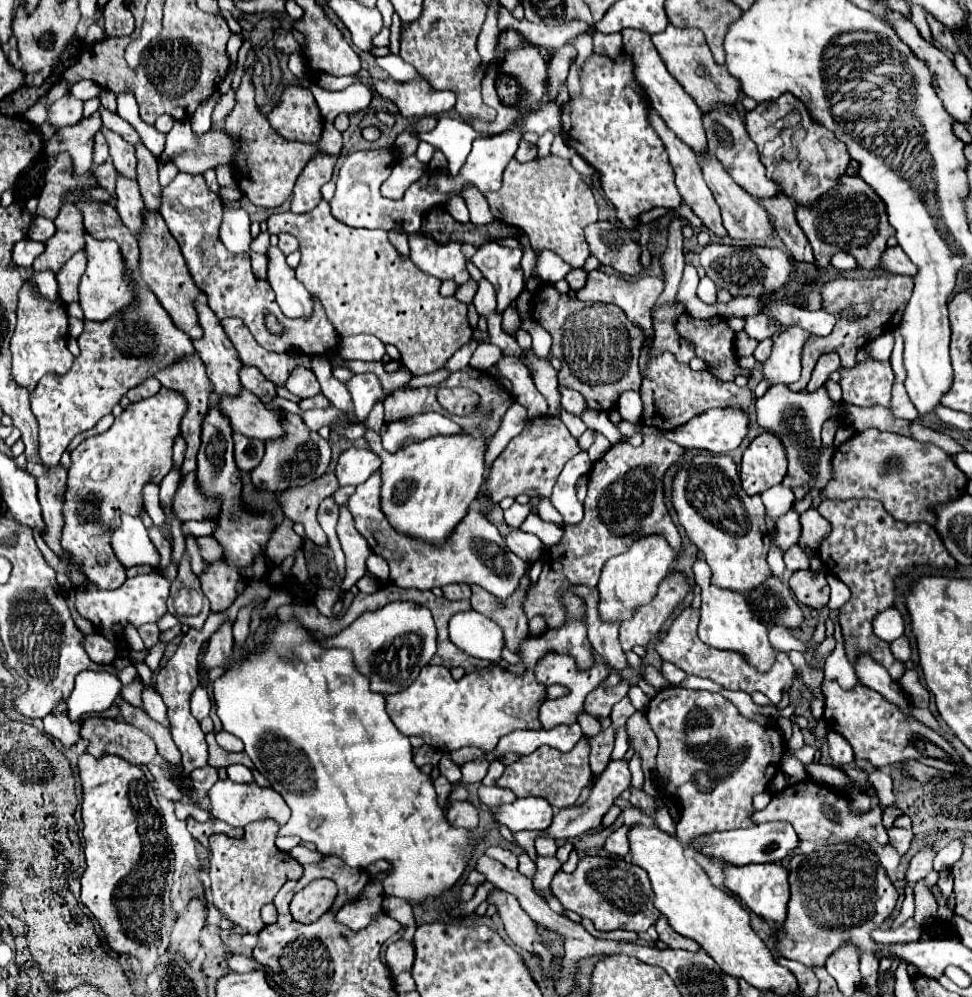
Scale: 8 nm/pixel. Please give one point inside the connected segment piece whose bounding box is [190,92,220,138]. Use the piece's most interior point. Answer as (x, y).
(200, 123)

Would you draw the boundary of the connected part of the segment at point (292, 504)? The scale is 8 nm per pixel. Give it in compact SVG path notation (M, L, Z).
M328 472L314 482L298 488L288 488L276 496L276 502L282 506L284 518L300 522L305 526L305 535L318 546L328 546L328 538L316 520L316 510L320 502L338 490L338 478L334 472Z

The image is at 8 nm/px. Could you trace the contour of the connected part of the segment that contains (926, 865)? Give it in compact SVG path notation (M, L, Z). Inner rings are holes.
M924 848L924 850L920 850L914 858L912 858L912 862L910 862L910 868L908 868L908 872L906 872L906 878L908 878L908 882L918 882L920 878L924 878L928 872L932 872L932 860L934 860L934 852L930 850L930 848Z

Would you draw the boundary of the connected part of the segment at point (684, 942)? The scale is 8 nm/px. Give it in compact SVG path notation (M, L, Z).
M660 916L654 926L656 926L656 932L658 932L660 940L662 940L664 944L668 944L670 948L682 948L682 950L690 950L690 952L700 950L698 942L694 942L694 940L682 936L682 934L678 934L676 930L672 930L670 924L668 924L668 920L666 920L666 916Z

